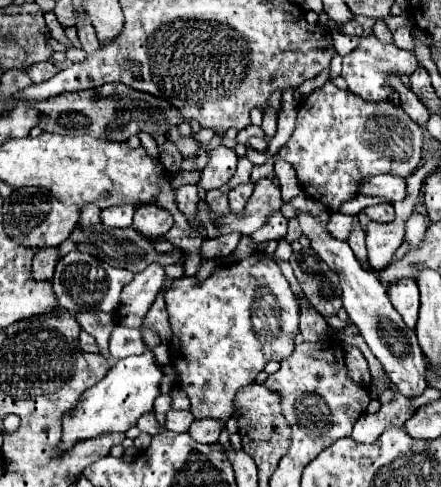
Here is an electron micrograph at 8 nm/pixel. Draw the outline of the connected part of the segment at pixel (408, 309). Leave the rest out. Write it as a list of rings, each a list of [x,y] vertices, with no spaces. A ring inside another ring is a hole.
[[[402,279],[388,287],[388,295],[390,295],[390,301],[396,307],[396,311],[402,315],[406,327],[414,329],[416,319],[418,319],[418,307],[420,307],[418,285],[410,279]]]

